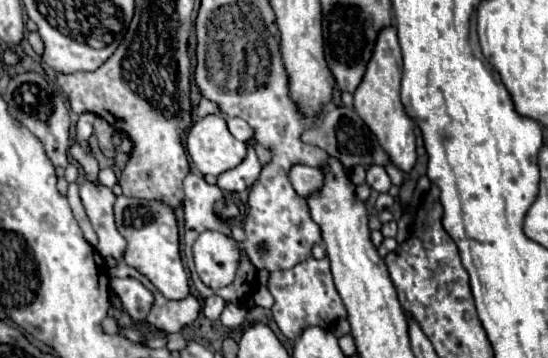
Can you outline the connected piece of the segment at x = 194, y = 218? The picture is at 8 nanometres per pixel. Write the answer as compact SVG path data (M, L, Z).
M189 172L185 176L185 200L183 200L183 210L185 210L185 256L187 256L187 266L191 270L193 280L197 280L195 268L193 268L193 258L191 258L191 246L195 238L205 232L205 230L217 230L225 236L231 236L231 226L217 218L215 206L217 202L223 200L223 192L219 186L211 186L205 182L201 174Z

